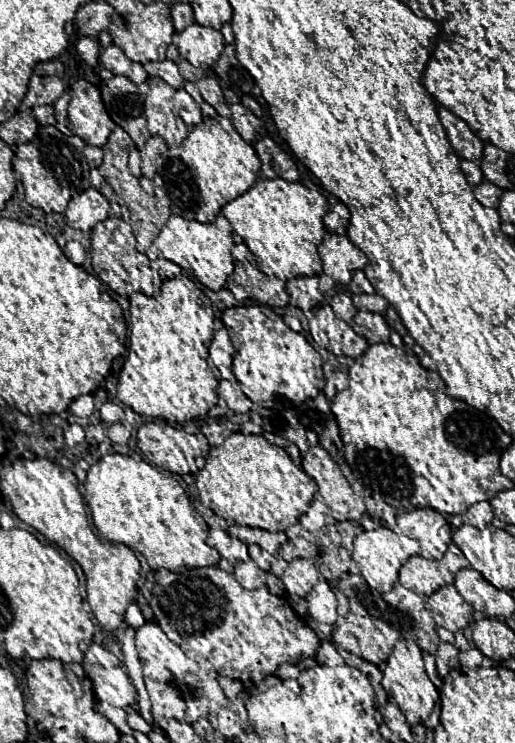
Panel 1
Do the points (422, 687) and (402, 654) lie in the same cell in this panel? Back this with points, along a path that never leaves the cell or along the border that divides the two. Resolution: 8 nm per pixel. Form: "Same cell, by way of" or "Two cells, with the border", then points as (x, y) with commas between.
Same cell, by way of (414, 686)

